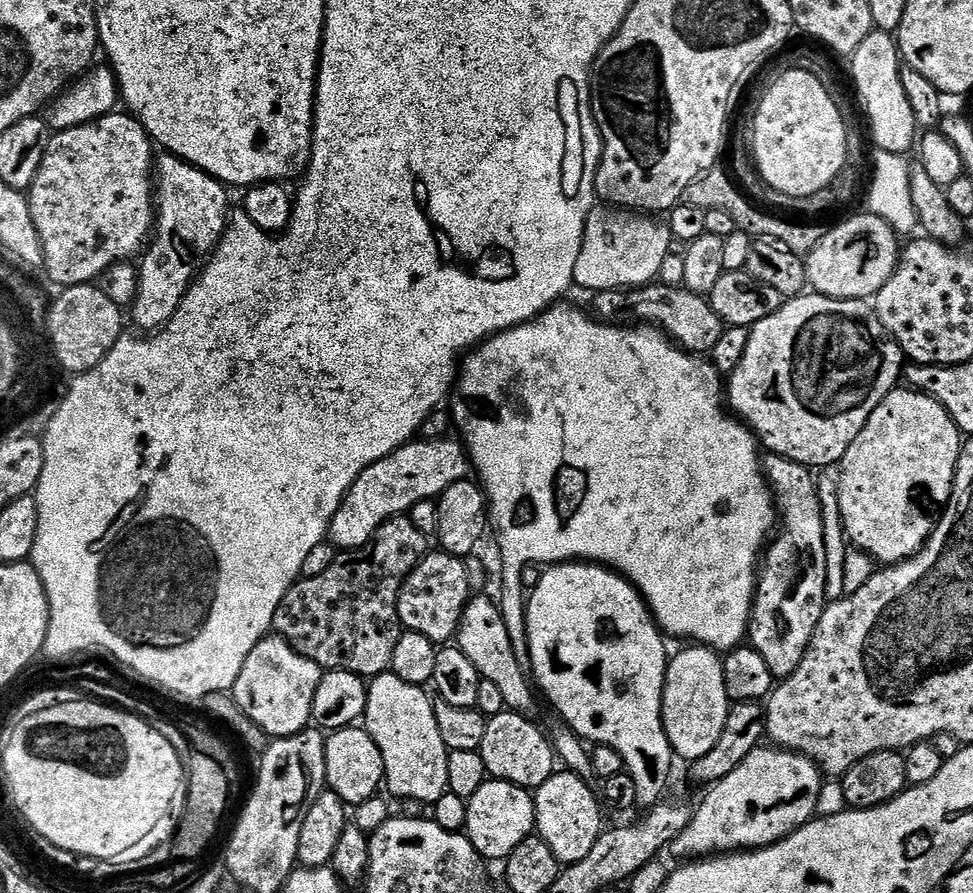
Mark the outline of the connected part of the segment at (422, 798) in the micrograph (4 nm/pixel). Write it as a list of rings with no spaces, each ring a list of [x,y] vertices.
[[[391,670],[380,676],[371,677],[368,684],[368,701],[362,717],[363,727],[368,729],[370,738],[382,750],[384,763],[384,784],[401,801],[417,800],[427,806],[433,806],[448,792],[448,747],[442,742],[442,730],[438,730],[438,718],[433,697],[424,693],[425,689],[418,684],[402,682]]]

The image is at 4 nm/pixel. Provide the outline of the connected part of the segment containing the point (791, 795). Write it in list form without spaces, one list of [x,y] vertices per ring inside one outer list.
[[[775,746],[756,748],[746,754],[746,758],[742,758],[742,766],[736,767],[732,773],[726,774],[726,778],[722,778],[705,791],[708,793],[705,794],[704,801],[695,805],[692,820],[672,841],[670,852],[676,856],[684,856],[680,858],[707,858],[777,844],[813,819],[821,783],[822,773],[810,758]]]

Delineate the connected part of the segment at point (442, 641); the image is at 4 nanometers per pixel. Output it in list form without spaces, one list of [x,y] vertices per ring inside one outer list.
[[[443,550],[429,551],[419,566],[404,579],[396,609],[407,631],[417,632],[437,646],[444,646],[457,635],[468,601],[473,599],[472,580],[465,561]]]

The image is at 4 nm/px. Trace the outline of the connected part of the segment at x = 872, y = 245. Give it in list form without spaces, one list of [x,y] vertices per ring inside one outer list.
[[[863,215],[852,216],[837,228],[829,227],[822,242],[808,253],[808,284],[813,293],[829,296],[831,300],[868,300],[875,297],[896,272],[902,251],[897,232],[882,217]]]

